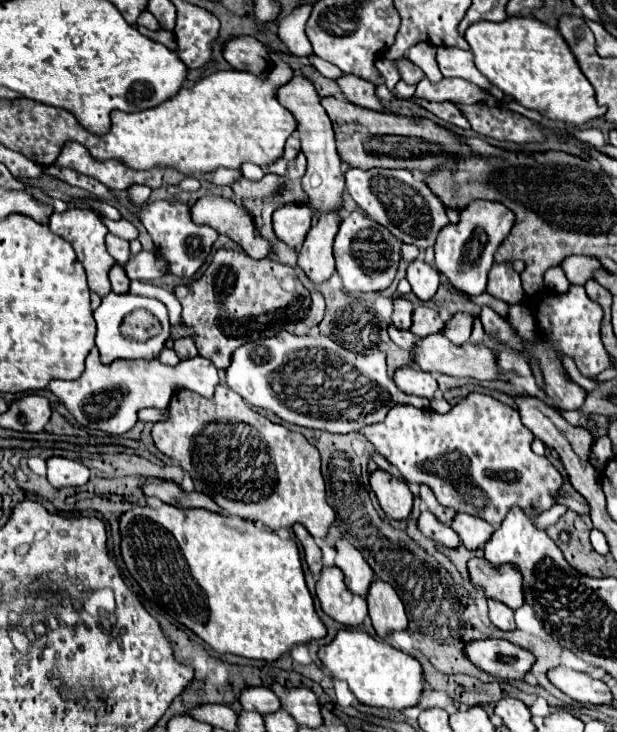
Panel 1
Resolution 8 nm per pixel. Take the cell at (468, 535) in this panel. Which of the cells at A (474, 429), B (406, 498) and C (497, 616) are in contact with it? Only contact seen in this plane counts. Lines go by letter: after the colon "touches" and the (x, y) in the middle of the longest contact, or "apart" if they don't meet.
A: touches (479, 517)
B: apart
C: apart

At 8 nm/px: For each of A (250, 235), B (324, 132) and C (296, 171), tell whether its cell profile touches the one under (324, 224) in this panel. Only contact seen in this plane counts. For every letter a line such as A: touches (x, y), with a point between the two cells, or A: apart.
A: apart
B: touches (329, 211)
C: apart

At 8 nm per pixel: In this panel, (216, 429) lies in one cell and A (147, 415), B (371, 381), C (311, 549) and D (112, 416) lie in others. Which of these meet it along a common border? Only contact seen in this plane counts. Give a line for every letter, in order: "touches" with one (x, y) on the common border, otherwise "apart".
A: touches (163, 419)
B: touches (240, 395)
C: touches (305, 528)
D: touches (199, 393)

